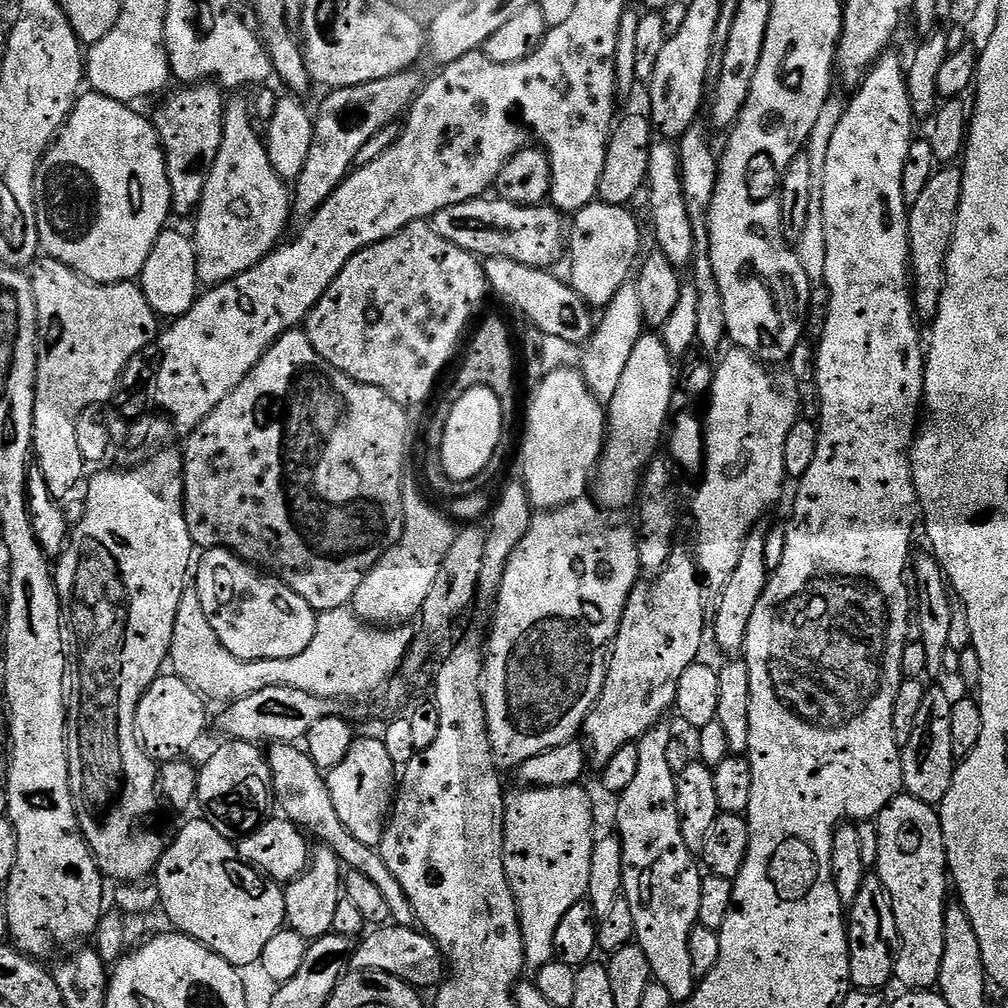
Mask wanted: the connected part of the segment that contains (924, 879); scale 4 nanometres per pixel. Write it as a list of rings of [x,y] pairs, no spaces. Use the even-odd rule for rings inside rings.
[[[901,794],[875,817],[874,823],[878,830],[878,862],[874,869],[875,875],[886,886],[894,906],[894,918],[900,935],[900,946],[896,954],[897,981],[901,980],[908,990],[932,990],[939,985],[943,956],[943,928],[950,899],[950,873],[948,855],[944,845],[944,835],[940,825],[940,813],[933,805],[922,802],[916,796]]]

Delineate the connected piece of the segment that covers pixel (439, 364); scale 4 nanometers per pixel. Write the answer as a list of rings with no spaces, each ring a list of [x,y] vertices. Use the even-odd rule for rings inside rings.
[[[421,222],[354,254],[310,310],[302,328],[316,353],[342,374],[366,386],[381,388],[399,404],[424,404],[431,398],[444,367],[451,362],[468,323],[469,328],[473,323],[476,307],[489,292],[481,257],[446,242],[431,223]]]

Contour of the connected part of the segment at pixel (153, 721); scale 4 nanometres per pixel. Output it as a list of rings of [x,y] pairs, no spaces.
[[[161,674],[144,692],[142,702],[136,707],[136,733],[148,755],[157,762],[179,760],[204,736],[208,724],[205,697],[175,674]]]

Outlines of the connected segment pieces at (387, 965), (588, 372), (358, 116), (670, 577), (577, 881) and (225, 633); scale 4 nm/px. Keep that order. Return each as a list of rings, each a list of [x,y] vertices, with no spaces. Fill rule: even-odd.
[[[391,922],[383,926],[373,927],[355,945],[350,957],[350,964],[357,972],[390,974],[417,990],[432,987],[435,989],[443,984],[446,979],[446,965],[443,956],[440,954],[440,947],[423,930],[417,930],[415,927],[407,928]]]
[[[626,283],[622,286],[622,290],[618,290],[618,294],[614,294],[608,307],[603,309],[596,333],[583,349],[583,352],[585,351],[584,365],[582,365],[584,380],[595,396],[611,398],[618,390],[618,382],[622,379],[622,373],[626,371],[626,361],[645,332],[642,298],[638,294],[635,283]]]
[[[414,70],[400,72],[364,84],[333,88],[327,93],[329,96],[320,104],[320,113],[317,111],[314,116],[314,142],[310,146],[310,158],[306,158],[306,166],[294,182],[294,212],[297,217],[313,216],[332,197],[334,190],[348,177],[348,173],[353,171],[362,146],[370,142],[388,124],[397,123],[407,113],[422,87],[422,79],[420,80],[416,72]]]
[[[676,550],[673,551],[671,558],[668,559],[668,565],[662,569],[651,582],[648,582],[652,584],[640,582],[633,588],[630,598],[626,602],[626,610],[622,614],[622,622],[618,626],[616,637],[612,639],[612,647],[608,657],[608,673],[604,679],[600,697],[596,699],[596,704],[592,708],[592,713],[584,719],[582,736],[586,741],[586,751],[590,757],[590,764],[593,769],[602,770],[606,766],[606,762],[610,762],[610,758],[614,758],[615,751],[622,750],[622,746],[626,746],[627,744],[635,744],[636,741],[641,740],[655,724],[659,724],[665,719],[664,711],[666,711],[667,708],[669,711],[676,702],[678,678],[682,678],[682,674],[686,671],[686,666],[695,664],[701,659],[700,651],[704,648],[704,632],[706,636],[706,620],[704,624],[704,588],[700,585],[699,575],[701,576],[701,573],[698,571],[698,564],[695,564],[686,553]]]
[[[584,786],[567,788],[528,788],[516,790],[507,797],[504,806],[504,869],[510,890],[516,899],[520,915],[520,929],[524,943],[524,963],[529,969],[539,970],[549,964],[554,946],[554,933],[566,915],[566,910],[588,895],[590,886],[590,854],[592,836],[592,800]]]
[[[209,548],[199,557],[194,568],[194,591],[202,602],[202,610],[214,630],[218,634],[218,642],[234,654],[239,660],[277,660],[278,658],[294,658],[294,654],[302,654],[310,642],[314,642],[316,633],[316,617],[318,613],[312,609],[290,586],[249,561],[240,559],[235,552],[227,548]]]

